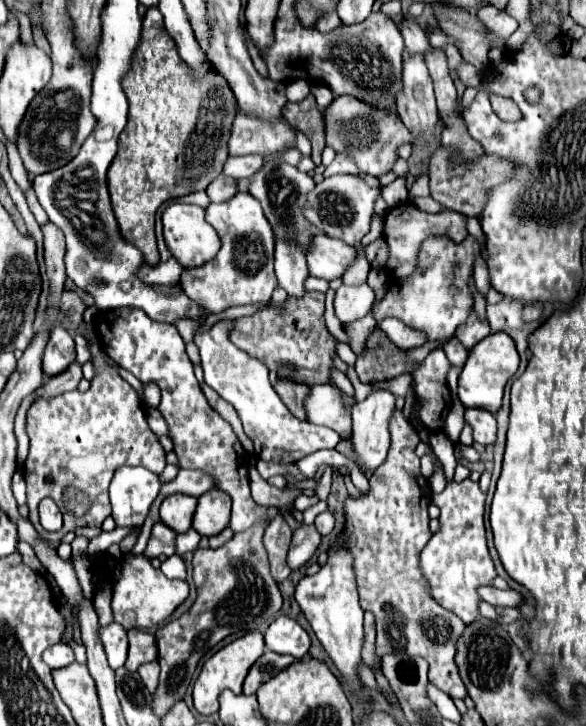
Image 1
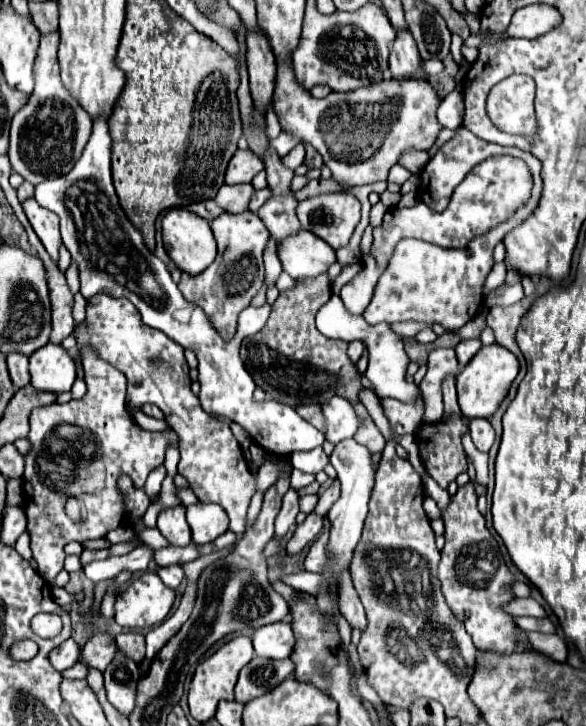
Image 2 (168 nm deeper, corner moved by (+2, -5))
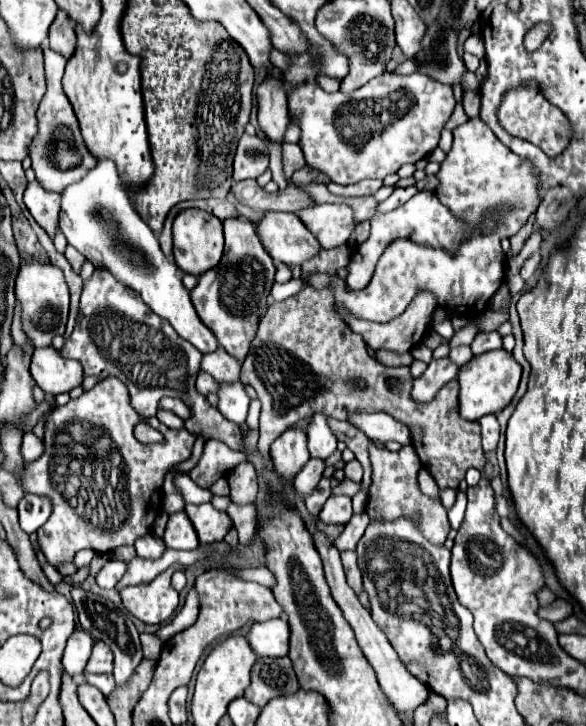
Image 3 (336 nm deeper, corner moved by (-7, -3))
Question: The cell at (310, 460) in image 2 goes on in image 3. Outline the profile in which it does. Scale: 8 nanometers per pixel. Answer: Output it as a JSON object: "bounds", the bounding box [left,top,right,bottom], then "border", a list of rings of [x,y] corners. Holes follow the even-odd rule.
{"bounds":[307,414,337,460],"border":[[[313,414],[313,422],[307,428],[307,438],[307,448],[313,458],[325,460],[337,450],[337,438],[329,430],[325,414]]]}

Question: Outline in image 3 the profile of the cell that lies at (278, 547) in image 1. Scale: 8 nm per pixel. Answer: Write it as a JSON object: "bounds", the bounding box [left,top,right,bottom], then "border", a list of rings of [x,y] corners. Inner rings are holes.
{"bounds":[293,458,325,498],"border":[[[311,458],[311,460],[305,464],[305,468],[297,474],[297,478],[295,478],[295,482],[293,482],[295,492],[297,492],[299,498],[307,498],[307,496],[315,490],[315,486],[317,486],[319,480],[321,480],[323,470],[325,470],[323,460],[313,460],[313,458]]]}

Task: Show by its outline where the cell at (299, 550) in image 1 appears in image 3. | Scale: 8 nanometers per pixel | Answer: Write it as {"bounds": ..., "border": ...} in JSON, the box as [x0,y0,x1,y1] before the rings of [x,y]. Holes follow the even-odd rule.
{"bounds":[319,496,353,524],"border":[[[331,496],[323,510],[319,512],[319,520],[323,524],[339,524],[339,520],[349,522],[349,518],[353,516],[351,510],[351,498],[349,496]]]}

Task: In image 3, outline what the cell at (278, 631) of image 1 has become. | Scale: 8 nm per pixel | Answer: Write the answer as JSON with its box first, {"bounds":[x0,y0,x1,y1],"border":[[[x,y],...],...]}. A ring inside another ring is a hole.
{"bounds":[247,618,291,656],"border":[[[285,618],[255,622],[247,634],[251,648],[259,656],[287,656],[291,628]]]}

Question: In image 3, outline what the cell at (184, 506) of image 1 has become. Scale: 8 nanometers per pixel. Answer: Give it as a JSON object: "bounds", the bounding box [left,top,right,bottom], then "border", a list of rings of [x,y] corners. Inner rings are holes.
{"bounds":[163,512,199,550],"border":[[[185,512],[169,514],[163,542],[167,548],[175,548],[175,550],[195,550],[199,546],[195,528],[193,528],[191,520],[187,520]]]}

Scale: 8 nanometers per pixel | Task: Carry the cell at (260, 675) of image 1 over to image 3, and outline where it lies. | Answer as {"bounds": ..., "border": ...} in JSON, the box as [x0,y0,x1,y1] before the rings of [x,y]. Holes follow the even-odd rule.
{"bounds":[245,658,297,706],"border":[[[259,658],[251,668],[251,684],[245,698],[257,706],[265,706],[271,698],[297,692],[297,676],[291,658]]]}

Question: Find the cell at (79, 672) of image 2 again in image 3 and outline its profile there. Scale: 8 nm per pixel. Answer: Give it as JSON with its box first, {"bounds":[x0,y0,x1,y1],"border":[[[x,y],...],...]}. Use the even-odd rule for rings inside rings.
{"bounds":[85,674,115,694],"border":[[[85,674],[87,682],[97,686],[103,694],[111,694],[115,690],[115,680],[113,674]]]}

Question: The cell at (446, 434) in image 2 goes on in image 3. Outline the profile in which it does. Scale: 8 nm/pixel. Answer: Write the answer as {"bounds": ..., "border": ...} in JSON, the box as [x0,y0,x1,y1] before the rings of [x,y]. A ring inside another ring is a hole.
{"bounds":[241,244,485,488],"border":[[[345,244],[339,248],[333,248],[333,250],[321,250],[313,260],[309,260],[301,266],[303,288],[299,290],[299,294],[287,298],[285,302],[273,302],[269,306],[265,318],[259,322],[257,336],[253,338],[249,354],[241,366],[241,380],[245,384],[253,386],[259,400],[261,400],[259,458],[263,462],[269,462],[271,460],[269,458],[271,442],[279,434],[283,434],[293,422],[297,422],[305,416],[313,416],[315,412],[323,412],[327,416],[347,420],[347,416],[355,410],[367,410],[367,412],[381,410],[411,428],[413,448],[415,448],[417,456],[421,458],[423,466],[435,478],[437,486],[439,488],[457,488],[469,468],[481,470],[485,466],[485,456],[483,456],[483,448],[481,448],[481,434],[479,434],[481,428],[477,422],[469,422],[459,416],[459,382],[457,380],[447,382],[439,390],[439,394],[433,398],[433,402],[429,402],[429,404],[413,402],[411,400],[413,378],[409,374],[409,368],[407,366],[387,368],[387,366],[379,364],[373,356],[369,356],[367,344],[363,342],[363,338],[359,334],[351,332],[351,328],[333,312],[335,296],[333,296],[331,288],[317,290],[309,284],[309,280],[307,280],[309,274],[327,272],[329,276],[337,276],[337,270],[345,268],[349,264],[349,260],[351,260],[351,252],[349,252],[349,246],[345,246]]]}

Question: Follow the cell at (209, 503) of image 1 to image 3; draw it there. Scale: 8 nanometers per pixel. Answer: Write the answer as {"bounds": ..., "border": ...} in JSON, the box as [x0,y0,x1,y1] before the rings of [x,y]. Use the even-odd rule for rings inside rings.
{"bounds":[185,502,233,544],"border":[[[209,502],[199,504],[199,506],[187,504],[185,512],[197,530],[201,544],[219,542],[233,528],[231,518],[225,512],[219,512],[217,508],[213,508],[213,504],[209,504]]]}

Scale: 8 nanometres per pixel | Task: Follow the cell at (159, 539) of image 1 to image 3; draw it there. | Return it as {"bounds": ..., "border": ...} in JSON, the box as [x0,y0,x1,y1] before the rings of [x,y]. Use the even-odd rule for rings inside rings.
{"bounds":[95,560,127,588],"border":[[[109,560],[95,576],[97,584],[101,588],[115,588],[115,584],[123,578],[123,574],[127,572],[127,562],[123,560]]]}

